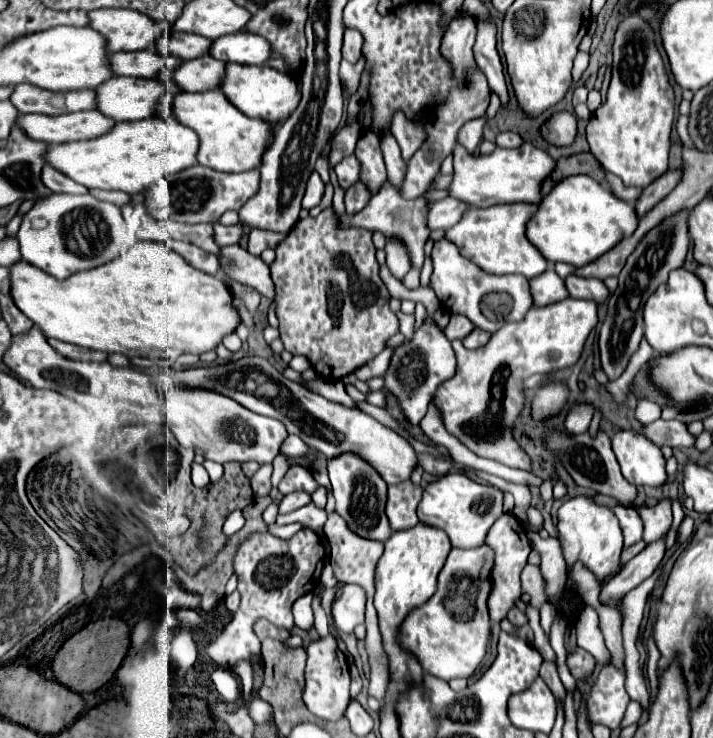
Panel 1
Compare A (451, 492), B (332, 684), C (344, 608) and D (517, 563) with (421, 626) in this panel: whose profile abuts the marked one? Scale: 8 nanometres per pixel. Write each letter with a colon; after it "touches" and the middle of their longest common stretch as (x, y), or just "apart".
A: touches (467, 548)
B: apart
C: apart
D: touches (489, 598)

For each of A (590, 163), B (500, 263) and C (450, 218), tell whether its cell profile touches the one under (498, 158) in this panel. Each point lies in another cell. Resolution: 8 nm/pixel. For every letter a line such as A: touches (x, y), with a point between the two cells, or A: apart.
A: touches (548, 176)
B: touches (505, 203)
C: touches (461, 199)

